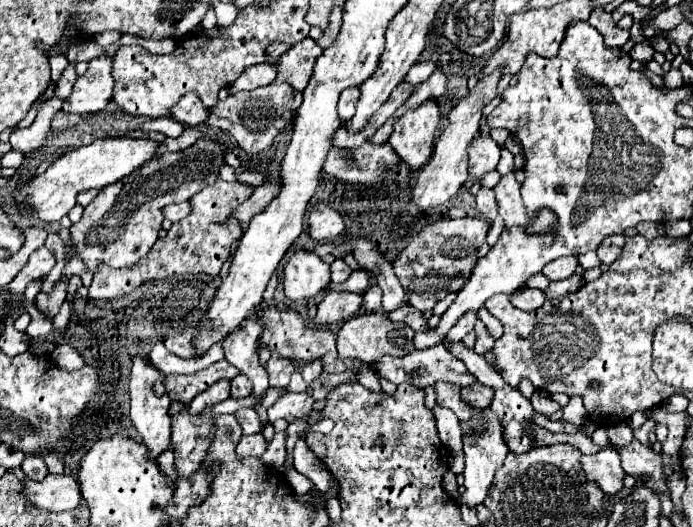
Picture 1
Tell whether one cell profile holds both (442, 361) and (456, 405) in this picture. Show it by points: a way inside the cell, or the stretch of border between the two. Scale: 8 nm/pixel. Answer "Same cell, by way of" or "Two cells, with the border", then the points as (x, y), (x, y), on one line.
Two cells, with the border (435, 386), (439, 381), (448, 381), (451, 383), (456, 383), (461, 387)

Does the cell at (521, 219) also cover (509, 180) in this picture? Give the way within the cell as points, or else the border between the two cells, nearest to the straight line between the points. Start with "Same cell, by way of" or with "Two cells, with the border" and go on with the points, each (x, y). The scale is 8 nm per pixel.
Same cell, by way of (517, 200)

